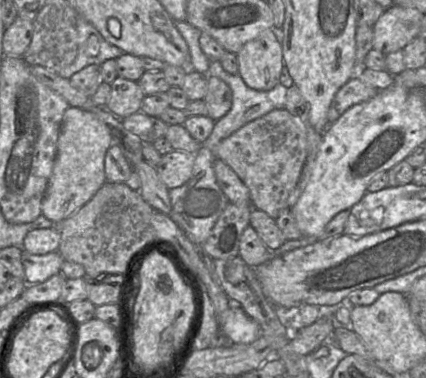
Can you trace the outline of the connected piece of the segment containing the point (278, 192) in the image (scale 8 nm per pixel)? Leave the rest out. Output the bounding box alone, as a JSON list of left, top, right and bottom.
[213,108,307,219]

